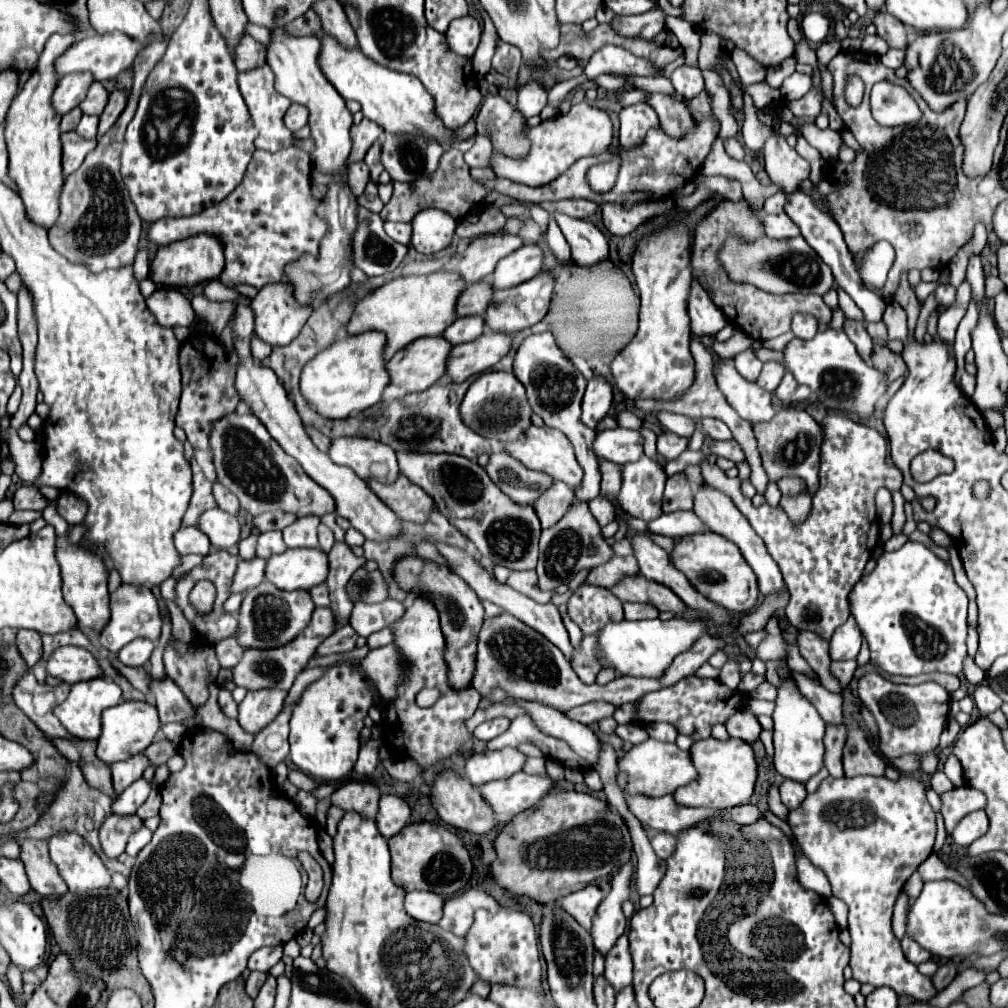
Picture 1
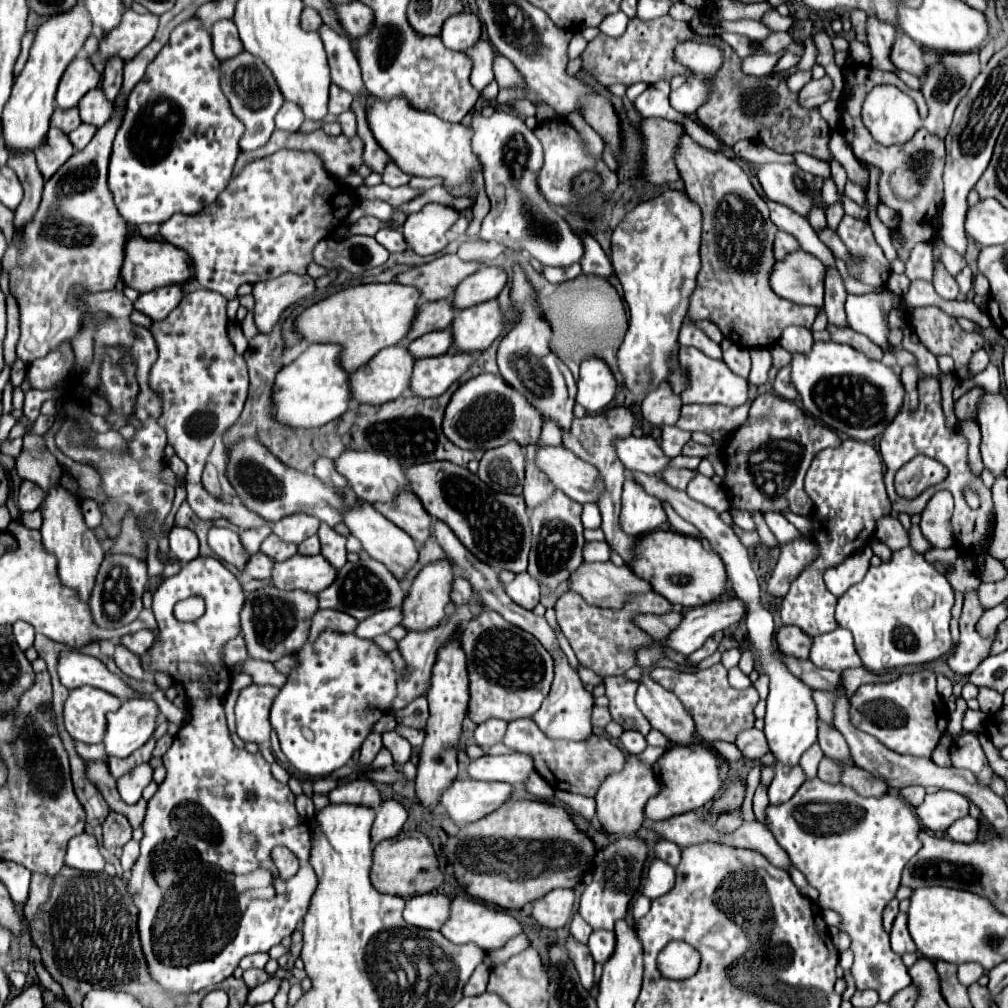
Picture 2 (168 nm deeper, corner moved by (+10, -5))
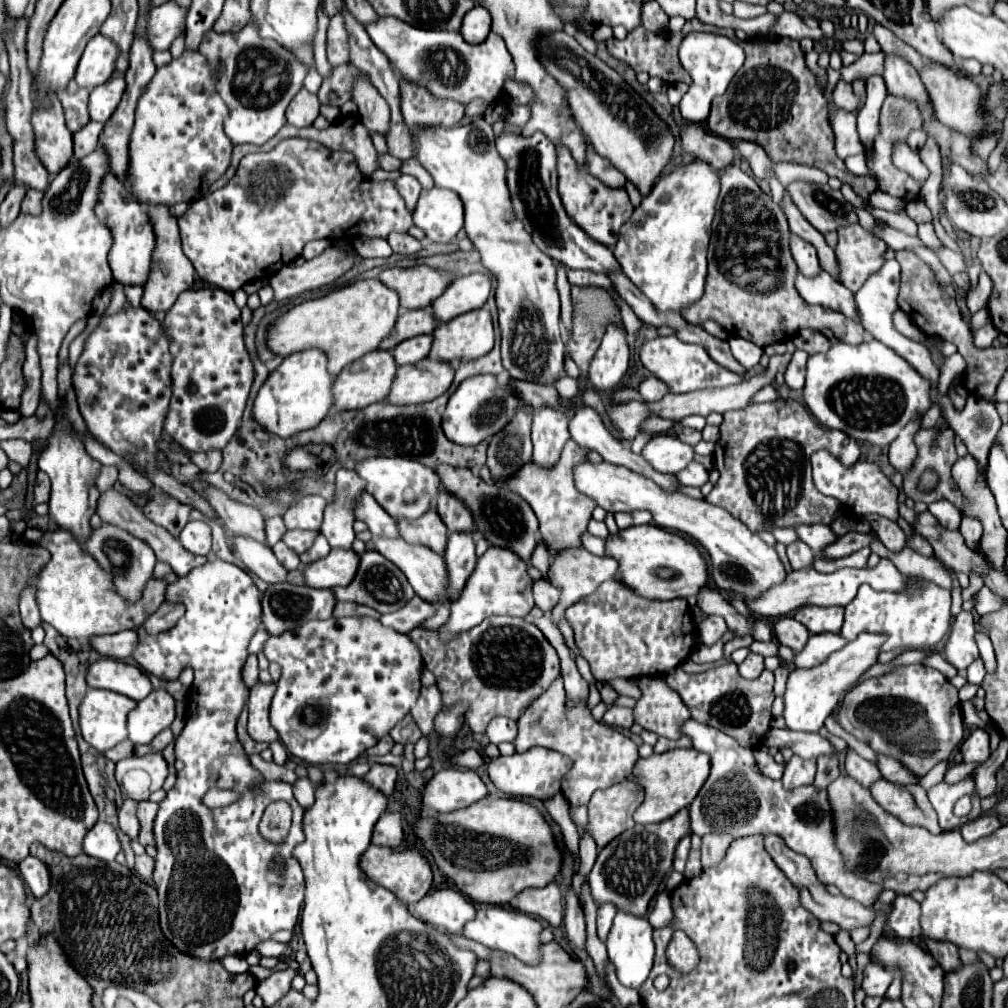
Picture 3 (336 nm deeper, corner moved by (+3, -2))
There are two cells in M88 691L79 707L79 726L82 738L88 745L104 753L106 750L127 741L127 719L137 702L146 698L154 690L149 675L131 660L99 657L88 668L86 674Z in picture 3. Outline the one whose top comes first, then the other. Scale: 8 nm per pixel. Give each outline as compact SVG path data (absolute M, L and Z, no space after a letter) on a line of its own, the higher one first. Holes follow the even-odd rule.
M99 657L88 668L86 681L90 689L105 689L140 702L154 690L149 675L131 660Z
M89 688L79 707L79 726L82 738L87 741L88 745L102 753L127 741L128 714L136 707L137 701L128 696L112 692L112 690Z

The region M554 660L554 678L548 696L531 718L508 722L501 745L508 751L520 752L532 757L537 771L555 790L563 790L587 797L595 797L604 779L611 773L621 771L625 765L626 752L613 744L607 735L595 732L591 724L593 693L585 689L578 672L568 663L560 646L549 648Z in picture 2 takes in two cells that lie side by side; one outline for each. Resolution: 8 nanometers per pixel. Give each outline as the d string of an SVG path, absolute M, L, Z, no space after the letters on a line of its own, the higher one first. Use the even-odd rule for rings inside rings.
M560 646L549 648L550 656L554 660L554 678L548 696L544 698L540 709L531 715L534 724L552 739L567 739L573 741L591 740L595 730L591 724L593 709L593 693L585 689L585 684L578 676L578 672L568 663L567 656Z
M521 718L508 722L507 731L501 745L510 747L508 751L520 752L532 757L537 771L555 790L563 790L587 797L595 797L604 779L611 773L621 771L625 765L626 752L613 744L607 735L598 733L591 740L573 741L567 739L552 739L540 730L531 718Z

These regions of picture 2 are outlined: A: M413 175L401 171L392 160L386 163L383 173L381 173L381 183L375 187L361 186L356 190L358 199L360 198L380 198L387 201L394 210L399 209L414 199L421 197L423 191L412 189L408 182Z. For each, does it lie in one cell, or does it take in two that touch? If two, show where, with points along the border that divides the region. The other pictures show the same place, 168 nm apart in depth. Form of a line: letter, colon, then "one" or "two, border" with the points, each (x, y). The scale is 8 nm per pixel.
A: two, border (381, 182), (383, 181), (392, 187), (407, 184)

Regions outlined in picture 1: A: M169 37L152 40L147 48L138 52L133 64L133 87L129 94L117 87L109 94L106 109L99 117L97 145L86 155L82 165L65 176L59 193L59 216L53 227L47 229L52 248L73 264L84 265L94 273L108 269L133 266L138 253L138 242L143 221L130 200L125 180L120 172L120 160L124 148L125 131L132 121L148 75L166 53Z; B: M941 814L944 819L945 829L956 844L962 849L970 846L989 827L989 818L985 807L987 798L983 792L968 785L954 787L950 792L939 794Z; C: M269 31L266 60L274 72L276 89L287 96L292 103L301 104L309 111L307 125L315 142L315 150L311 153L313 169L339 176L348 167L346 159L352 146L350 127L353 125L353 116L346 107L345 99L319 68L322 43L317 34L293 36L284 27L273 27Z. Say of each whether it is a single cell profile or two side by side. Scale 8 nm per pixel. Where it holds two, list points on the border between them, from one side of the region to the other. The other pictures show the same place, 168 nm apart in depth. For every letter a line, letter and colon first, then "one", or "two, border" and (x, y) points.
A: two, border (128, 94), (125, 106), (116, 121), (104, 134), (99, 136)
B: two, border (984, 809), (970, 811), (953, 828), (949, 836)
C: one

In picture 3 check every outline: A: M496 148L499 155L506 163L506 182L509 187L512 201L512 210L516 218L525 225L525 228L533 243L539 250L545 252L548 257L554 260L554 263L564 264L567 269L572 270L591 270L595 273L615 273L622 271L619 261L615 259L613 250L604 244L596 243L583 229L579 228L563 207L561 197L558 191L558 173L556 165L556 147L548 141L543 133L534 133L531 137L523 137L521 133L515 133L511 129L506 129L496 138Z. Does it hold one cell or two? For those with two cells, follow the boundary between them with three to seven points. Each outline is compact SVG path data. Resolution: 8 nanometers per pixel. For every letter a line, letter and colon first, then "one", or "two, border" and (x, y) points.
A: one

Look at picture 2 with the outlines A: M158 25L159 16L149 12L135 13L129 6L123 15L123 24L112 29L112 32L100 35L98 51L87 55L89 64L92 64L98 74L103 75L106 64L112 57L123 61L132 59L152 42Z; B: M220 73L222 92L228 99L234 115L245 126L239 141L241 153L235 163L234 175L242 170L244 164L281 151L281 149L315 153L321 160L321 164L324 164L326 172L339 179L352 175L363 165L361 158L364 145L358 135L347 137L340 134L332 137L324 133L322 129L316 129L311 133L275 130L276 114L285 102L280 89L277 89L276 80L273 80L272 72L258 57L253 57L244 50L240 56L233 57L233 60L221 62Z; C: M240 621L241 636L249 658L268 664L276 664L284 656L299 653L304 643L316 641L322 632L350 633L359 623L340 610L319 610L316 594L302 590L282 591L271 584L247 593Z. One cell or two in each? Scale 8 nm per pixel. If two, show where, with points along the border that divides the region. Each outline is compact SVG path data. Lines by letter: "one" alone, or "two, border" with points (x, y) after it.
A: one
B: two, border (274, 129), (267, 143), (262, 147), (256, 148), (253, 151), (241, 152)
C: two, border (318, 610), (311, 617), (306, 636), (307, 641)

